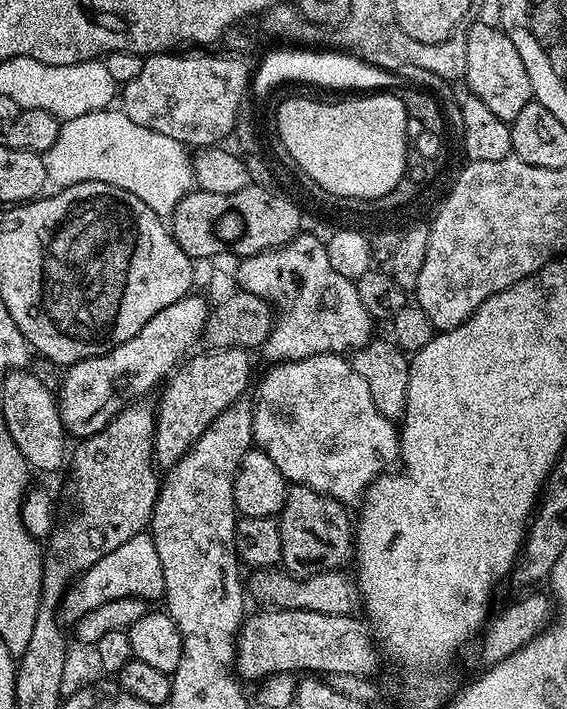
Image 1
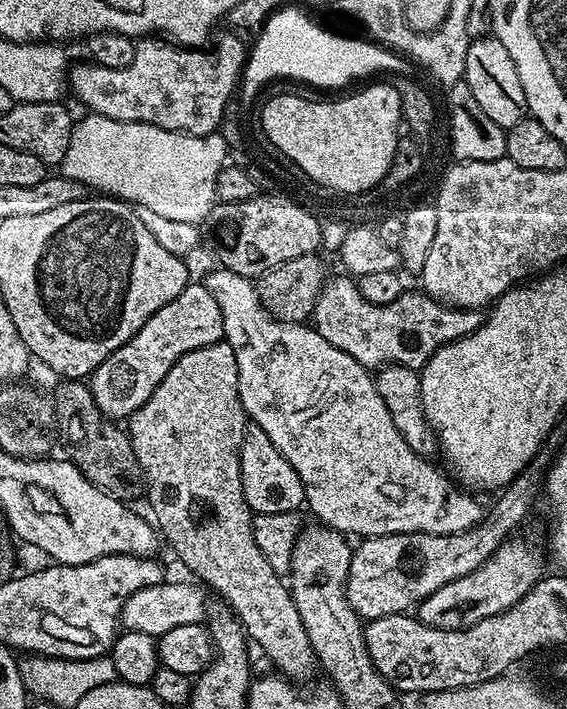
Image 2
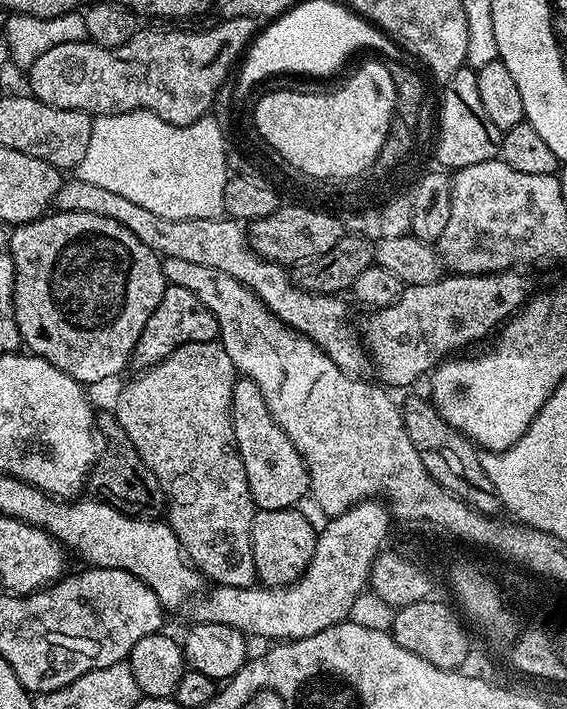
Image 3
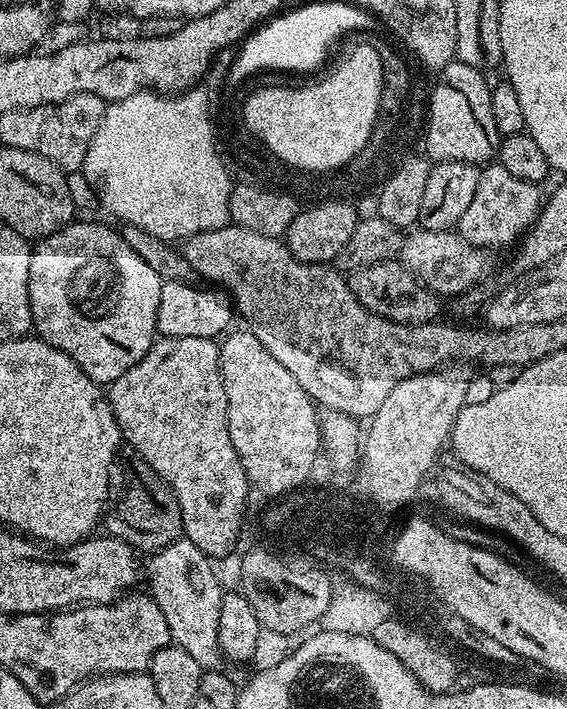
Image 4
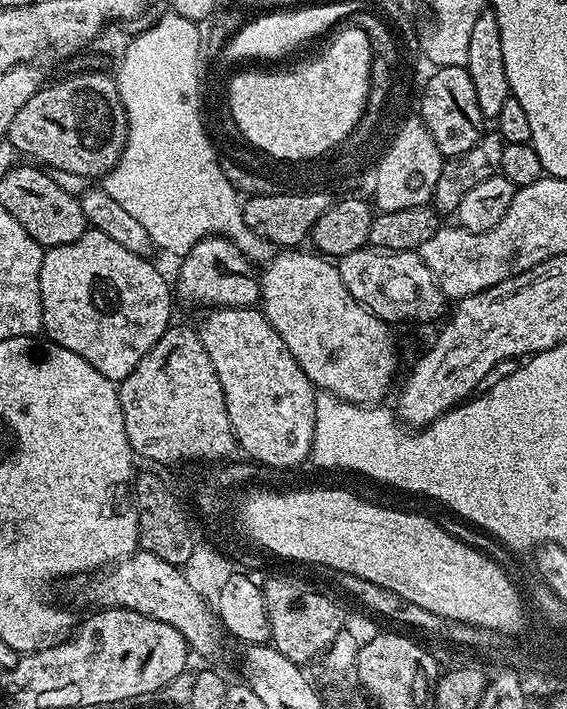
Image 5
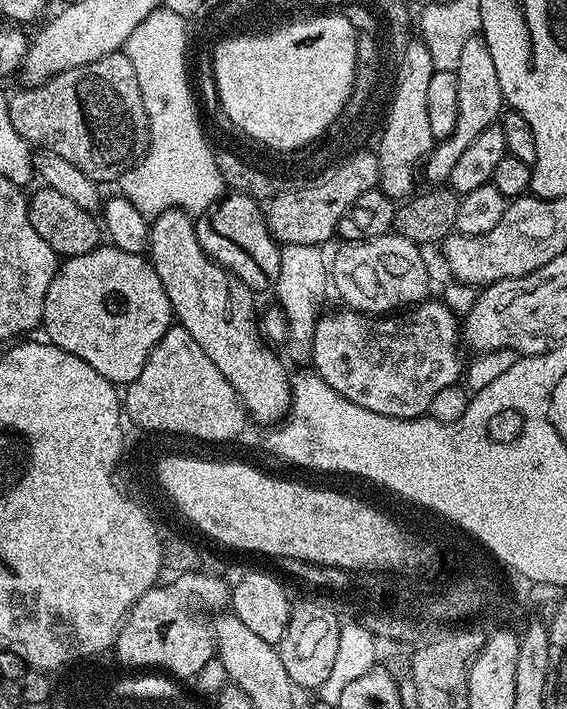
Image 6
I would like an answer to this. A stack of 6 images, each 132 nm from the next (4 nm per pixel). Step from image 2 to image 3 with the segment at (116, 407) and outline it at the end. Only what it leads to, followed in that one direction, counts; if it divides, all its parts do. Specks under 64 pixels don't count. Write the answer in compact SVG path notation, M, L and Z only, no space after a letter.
M168 284L162 294L162 302L154 306L154 314L150 314L146 326L142 326L142 334L132 351L131 363L137 364L137 369L153 368L158 362L162 362L178 346L190 342L210 342L219 337L218 322L214 314L210 314L208 307L202 302L202 298L194 298L190 290L182 286Z

